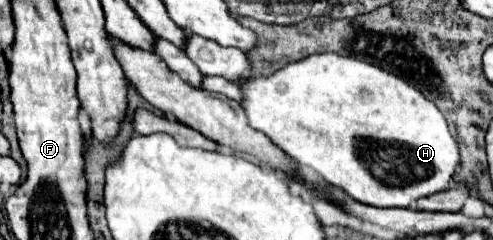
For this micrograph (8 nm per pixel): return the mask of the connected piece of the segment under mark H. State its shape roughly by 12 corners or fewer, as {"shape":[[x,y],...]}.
{"shape":[[184,53],[238,83],[250,125],[352,199],[410,207],[460,157],[432,101],[322,53],[250,77]]}

